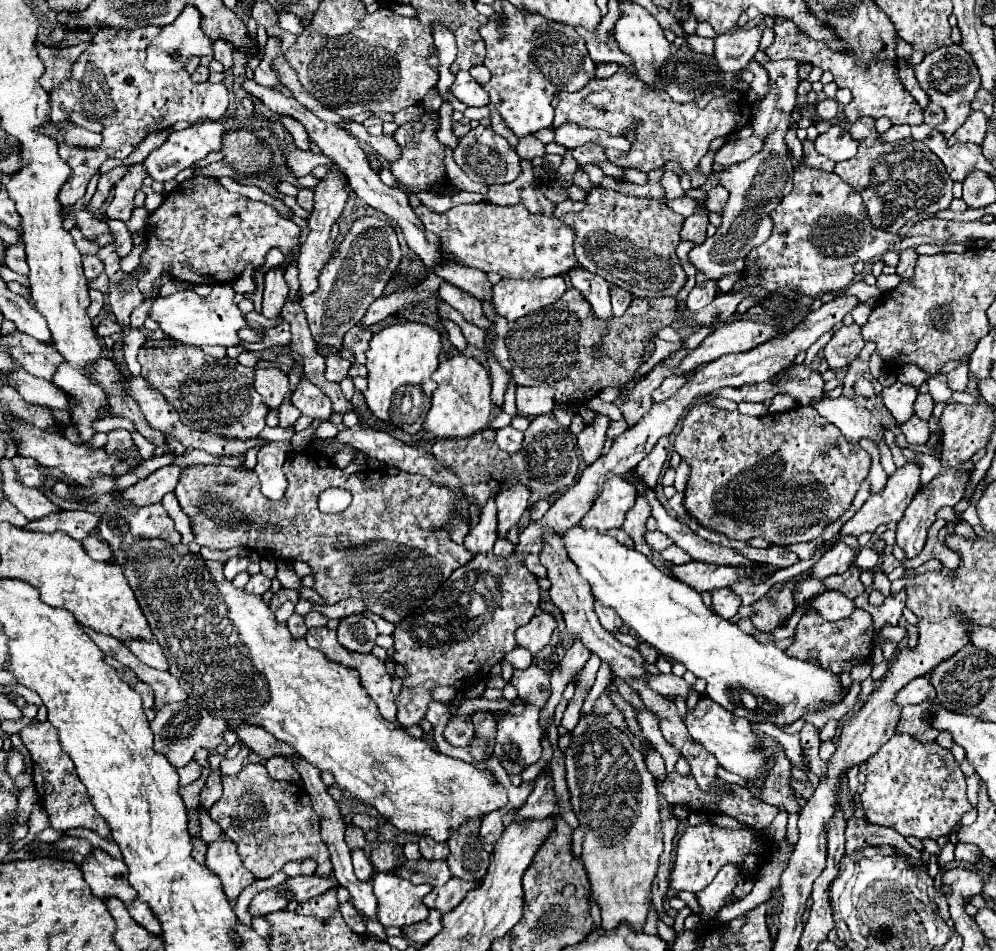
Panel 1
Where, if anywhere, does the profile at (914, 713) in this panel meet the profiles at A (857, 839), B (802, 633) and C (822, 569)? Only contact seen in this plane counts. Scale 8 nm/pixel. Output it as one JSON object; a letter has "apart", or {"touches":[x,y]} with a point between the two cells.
{"A":"apart","B":"apart","C":"apart"}

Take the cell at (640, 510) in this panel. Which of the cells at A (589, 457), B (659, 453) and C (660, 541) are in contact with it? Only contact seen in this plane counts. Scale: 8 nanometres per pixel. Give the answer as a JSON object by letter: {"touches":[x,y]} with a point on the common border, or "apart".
{"A":"apart","B":{"touches":[642,479]},"C":{"touches":[646,542]}}

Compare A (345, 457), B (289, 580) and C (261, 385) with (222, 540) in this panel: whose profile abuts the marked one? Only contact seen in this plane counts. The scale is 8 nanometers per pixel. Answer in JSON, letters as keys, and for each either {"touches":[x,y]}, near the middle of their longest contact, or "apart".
{"A":{"touches":[335,465]},"B":{"touches":[285,559]},"C":"apart"}

